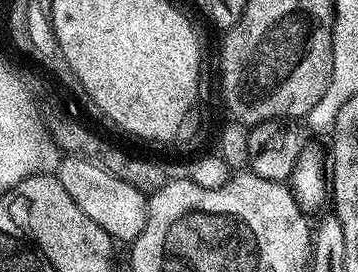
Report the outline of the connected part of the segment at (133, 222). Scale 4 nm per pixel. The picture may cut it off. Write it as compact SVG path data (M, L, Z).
M78 153L64 154L59 160L57 174L61 185L65 185L65 193L73 197L77 209L81 209L81 213L85 213L89 221L97 221L97 225L101 225L101 229L105 229L105 233L111 236L112 240L130 245L135 242L141 229L145 229L148 196L133 185L129 185L129 181L113 177L113 173L93 165Z

